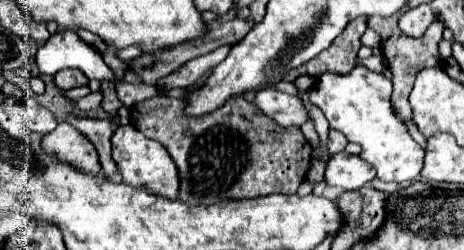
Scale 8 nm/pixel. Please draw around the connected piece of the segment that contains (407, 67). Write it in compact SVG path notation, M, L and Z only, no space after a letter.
M398 16L394 18L368 18L368 28L372 28L374 32L378 32L382 36L380 40L380 48L382 48L382 54L388 62L388 68L392 72L392 84L394 84L394 90L392 90L392 110L394 114L406 124L406 120L412 118L412 108L408 104L408 94L412 90L412 84L414 84L414 76L422 70L422 68L430 68L430 66L438 66L442 64L442 56L438 52L438 42L442 40L442 22L434 22L428 26L428 30L424 32L422 38L408 38L400 32L398 28Z

